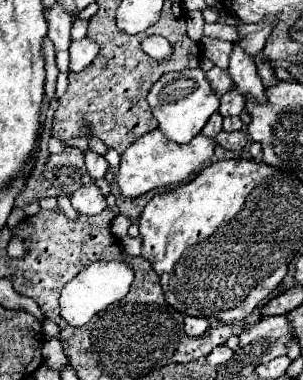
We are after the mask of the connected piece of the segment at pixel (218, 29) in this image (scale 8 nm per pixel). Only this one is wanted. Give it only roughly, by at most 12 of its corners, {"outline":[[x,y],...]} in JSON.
{"outline":[[205,23],[204,35],[235,42],[236,29],[225,23]]}

